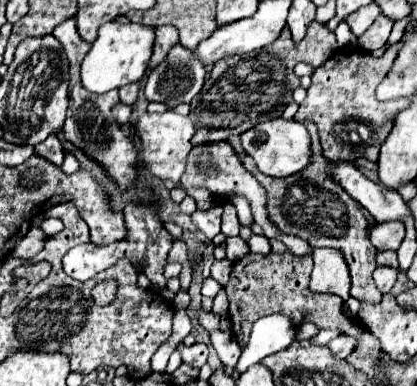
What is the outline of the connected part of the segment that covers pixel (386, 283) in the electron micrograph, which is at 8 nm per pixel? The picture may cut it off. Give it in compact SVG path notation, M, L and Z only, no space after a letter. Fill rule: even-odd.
M378 267L374 271L374 281L376 281L376 287L382 291L382 293L388 293L392 289L392 285L396 283L396 269L392 267Z

